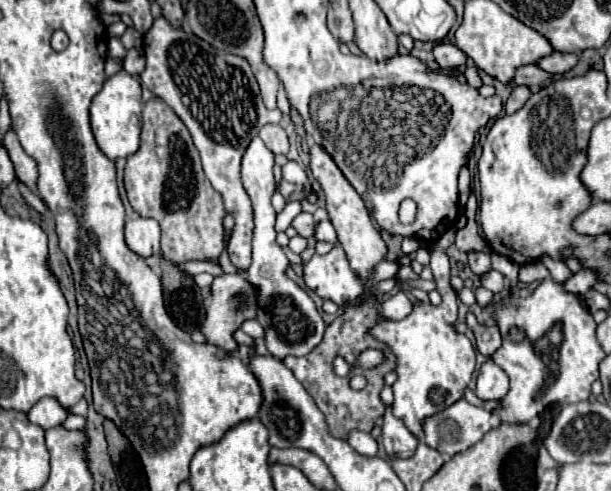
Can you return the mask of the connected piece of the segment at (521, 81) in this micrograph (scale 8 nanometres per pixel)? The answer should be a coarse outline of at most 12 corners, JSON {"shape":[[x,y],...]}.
{"shape":[[534,64],[516,68],[512,86],[534,86],[552,74]]}

